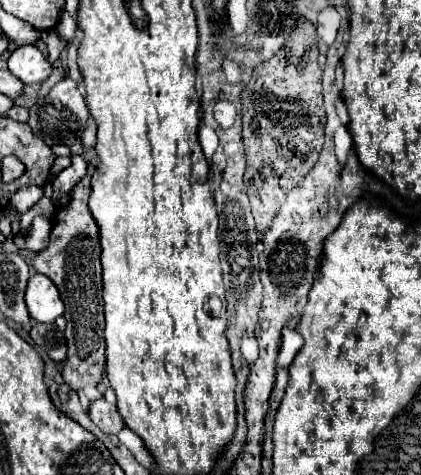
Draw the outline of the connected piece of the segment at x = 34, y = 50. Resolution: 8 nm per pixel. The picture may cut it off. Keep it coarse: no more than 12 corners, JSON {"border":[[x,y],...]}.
{"border":[[36,45],[8,57],[8,69],[22,83],[42,83],[52,65]]}

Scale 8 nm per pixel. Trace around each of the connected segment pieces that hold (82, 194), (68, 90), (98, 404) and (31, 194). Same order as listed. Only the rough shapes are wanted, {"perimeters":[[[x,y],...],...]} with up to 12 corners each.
{"perimeters":[[[94,165],[56,207],[32,267],[66,305],[70,389],[106,365]],[[64,77],[30,107],[28,125],[48,145],[74,145],[88,107]],[[92,401],[88,415],[108,435],[124,427],[116,405]],[[24,185],[10,203],[24,215],[42,195],[40,185]]]}

